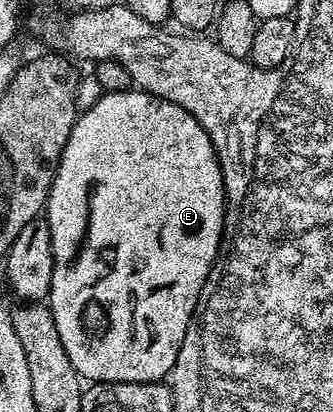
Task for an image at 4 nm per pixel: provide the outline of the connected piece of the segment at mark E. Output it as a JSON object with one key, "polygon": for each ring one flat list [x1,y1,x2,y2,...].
{"polygon":[[131,89,107,91,90,109,79,114,64,145,64,153,54,168,54,180,46,199,44,218,52,233,54,254,48,306,56,321,56,333,60,333,60,341,64,341,64,353,68,353,68,361,72,361,83,380,95,383,156,383,169,376,176,365,180,345,184,345,184,333,188,333,188,325,194,316,208,273,218,260,225,216,226,190,218,155,214,152,208,133,198,124,196,117,192,117,192,113,167,99]]}

